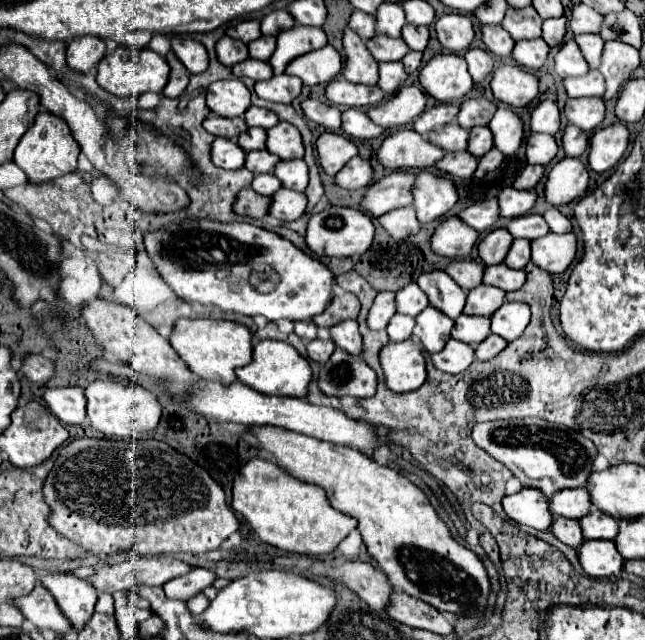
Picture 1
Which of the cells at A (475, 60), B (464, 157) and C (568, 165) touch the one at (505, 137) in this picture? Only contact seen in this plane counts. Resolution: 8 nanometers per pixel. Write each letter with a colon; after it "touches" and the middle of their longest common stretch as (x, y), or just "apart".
A: apart
B: apart
C: apart

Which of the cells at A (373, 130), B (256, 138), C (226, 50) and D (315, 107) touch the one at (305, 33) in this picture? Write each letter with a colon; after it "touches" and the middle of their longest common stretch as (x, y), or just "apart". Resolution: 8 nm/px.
A: apart
B: apart
C: apart
D: apart

